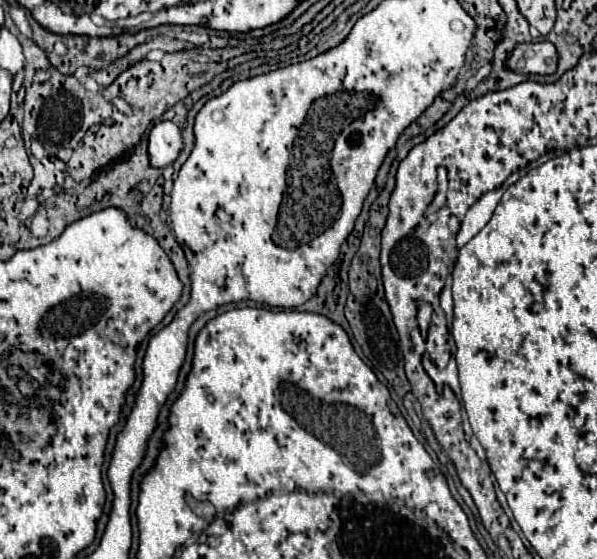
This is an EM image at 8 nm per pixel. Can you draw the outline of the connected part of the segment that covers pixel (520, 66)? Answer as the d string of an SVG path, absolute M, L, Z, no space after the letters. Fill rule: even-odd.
M547 40L517 44L507 56L505 68L517 74L553 74L557 68L555 46Z

